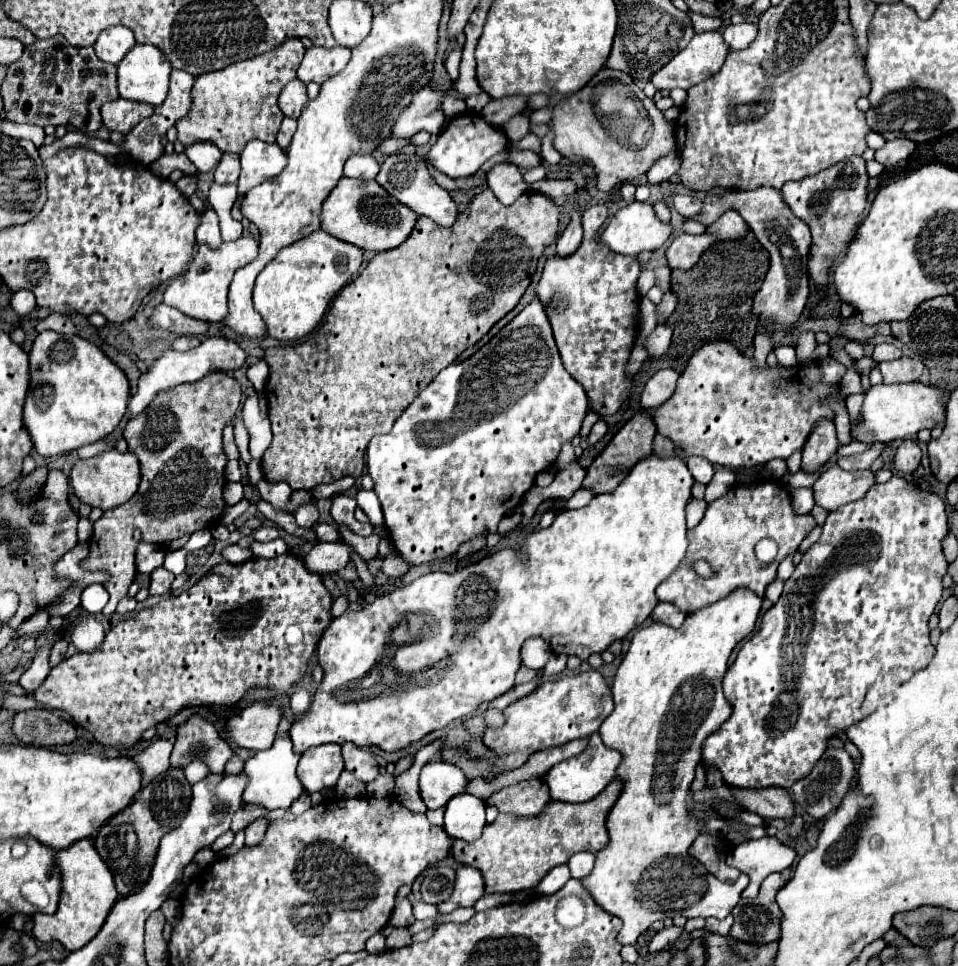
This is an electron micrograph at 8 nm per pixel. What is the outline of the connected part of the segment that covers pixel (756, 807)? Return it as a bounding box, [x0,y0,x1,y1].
[729,788,795,820]

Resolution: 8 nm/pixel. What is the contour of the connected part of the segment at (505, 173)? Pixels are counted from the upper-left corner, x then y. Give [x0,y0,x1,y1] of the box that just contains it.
[487,164,529,206]

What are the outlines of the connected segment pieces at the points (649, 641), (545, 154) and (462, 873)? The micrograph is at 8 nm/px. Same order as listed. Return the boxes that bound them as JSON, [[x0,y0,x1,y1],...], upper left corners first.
[[581,588,763,944],[541,124,563,164],[437,866,485,914]]

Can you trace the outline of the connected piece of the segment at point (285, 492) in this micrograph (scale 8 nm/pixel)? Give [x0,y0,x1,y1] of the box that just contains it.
[257,480,295,514]

